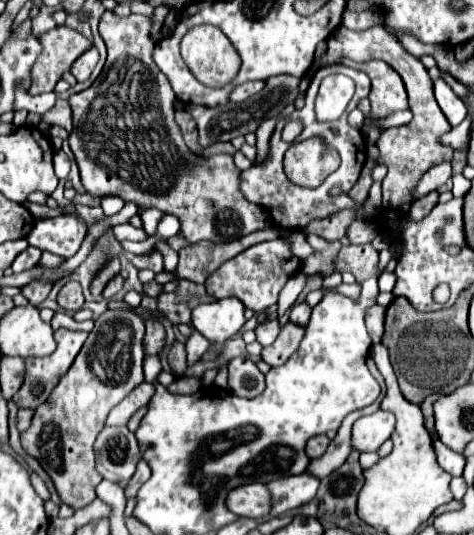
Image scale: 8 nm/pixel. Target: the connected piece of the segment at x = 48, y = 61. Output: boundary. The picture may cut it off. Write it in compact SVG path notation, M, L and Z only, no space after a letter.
M57 26L39 40L43 44L43 52L33 66L33 86L29 90L33 96L41 92L53 92L61 74L67 72L71 64L93 46L91 40L69 26Z

